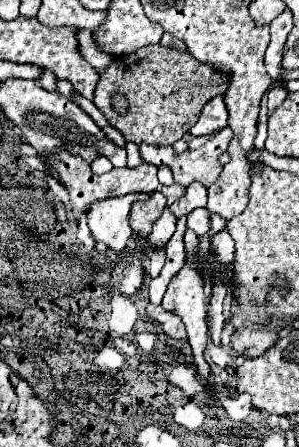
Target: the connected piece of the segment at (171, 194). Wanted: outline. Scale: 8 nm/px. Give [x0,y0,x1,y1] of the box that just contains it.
[160,184,186,204]

